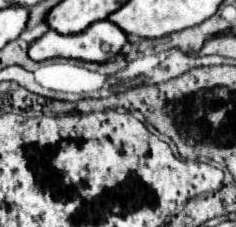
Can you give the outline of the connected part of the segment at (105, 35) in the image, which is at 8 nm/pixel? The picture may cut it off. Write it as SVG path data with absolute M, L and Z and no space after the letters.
M103 19L103 21L95 21L93 25L89 25L85 31L75 33L75 35L61 35L53 29L49 29L45 35L41 35L39 39L35 39L29 47L29 57L33 61L45 61L45 59L53 59L53 57L65 57L65 59L83 59L83 61L109 61L113 57L119 55L119 49L127 43L127 35L111 21Z

